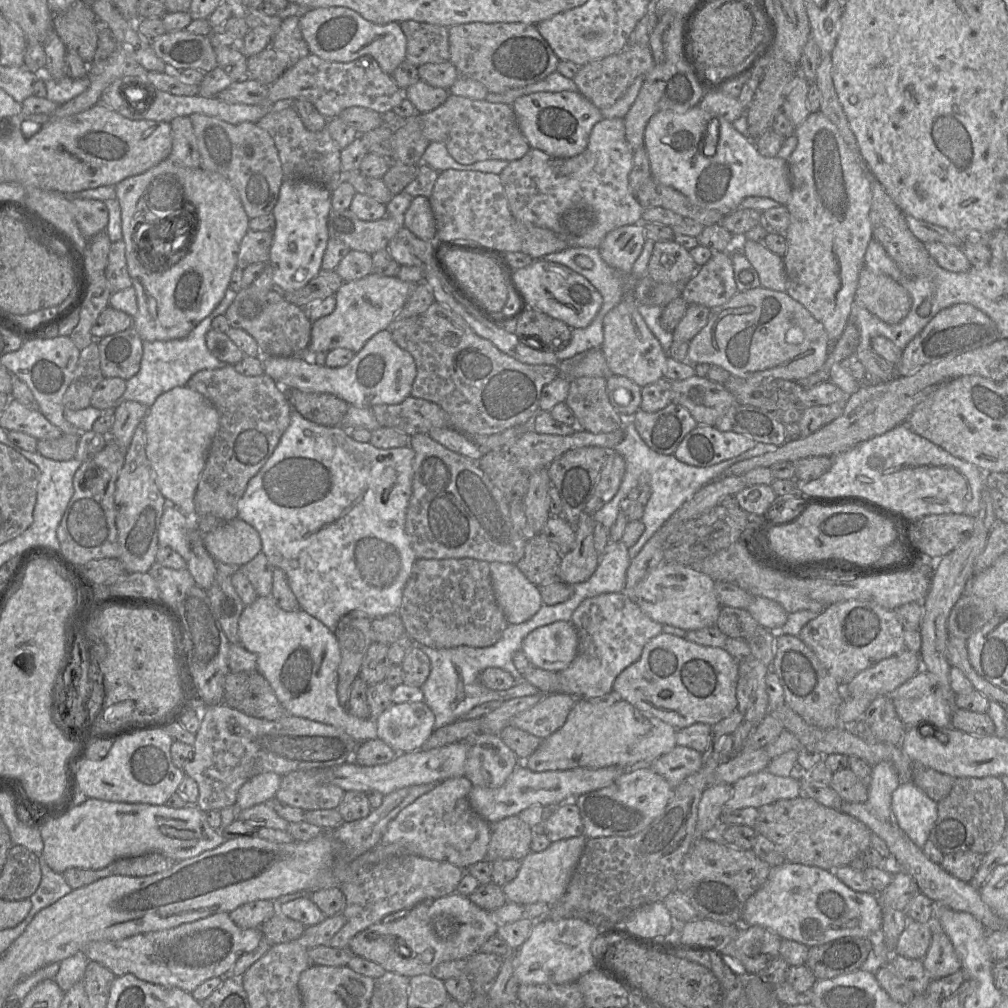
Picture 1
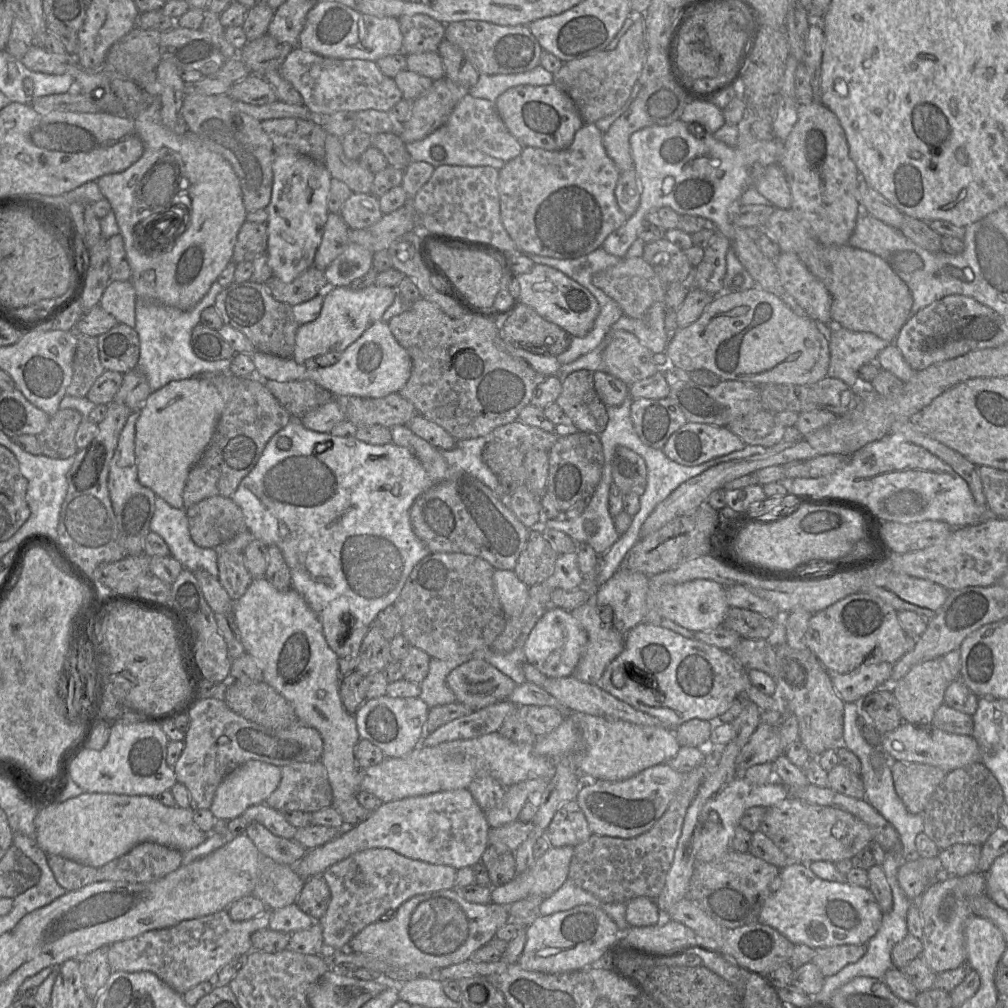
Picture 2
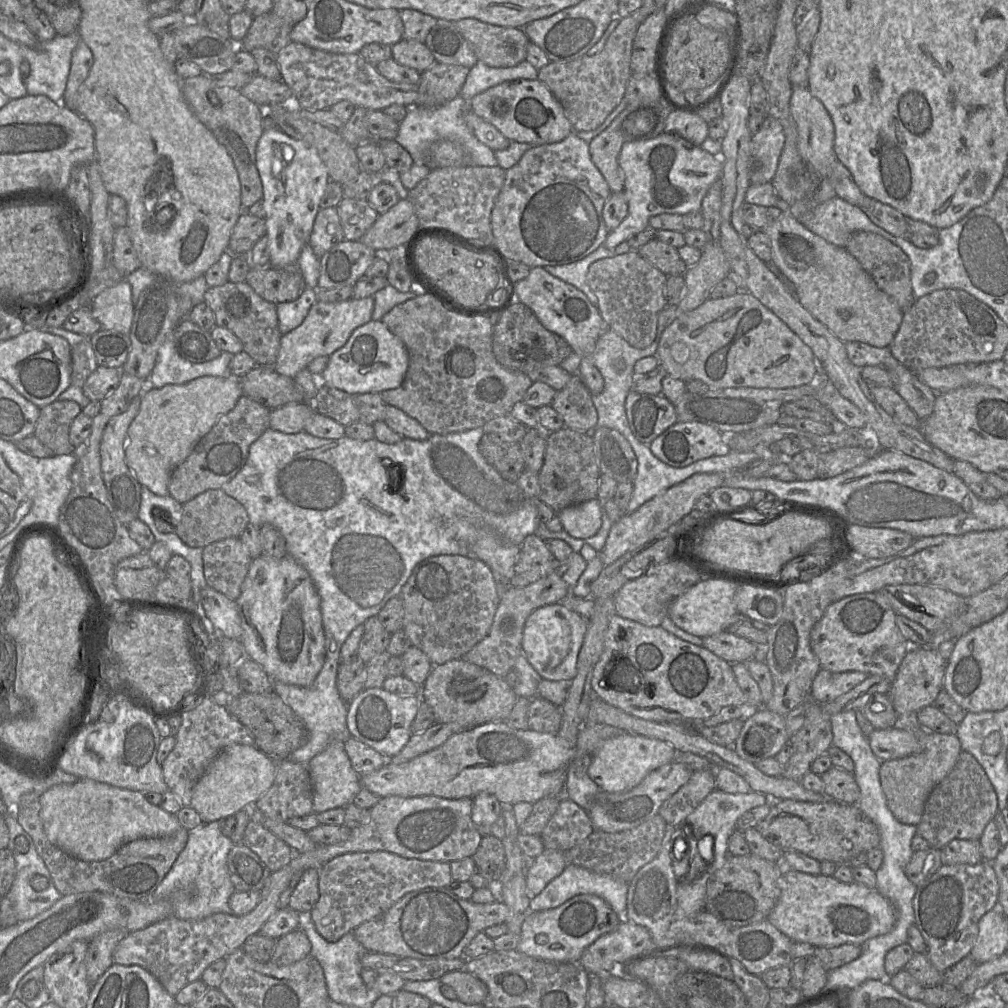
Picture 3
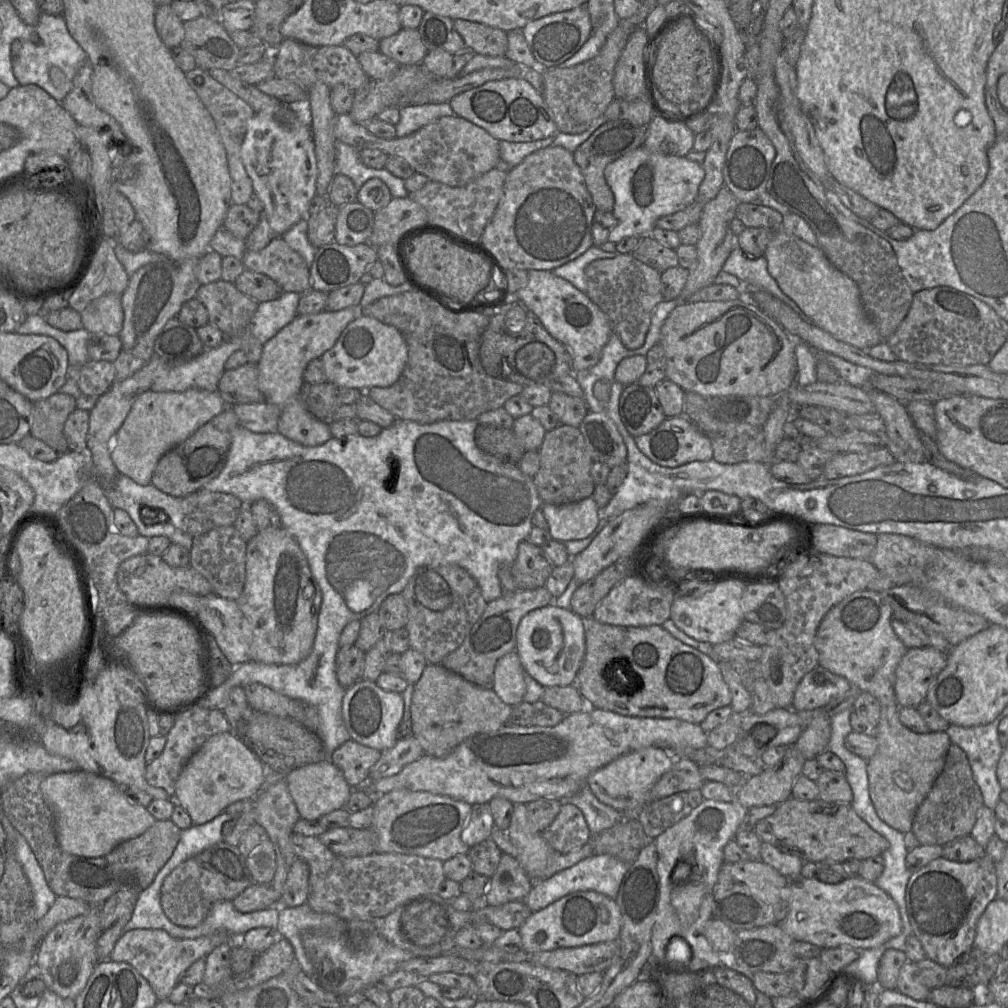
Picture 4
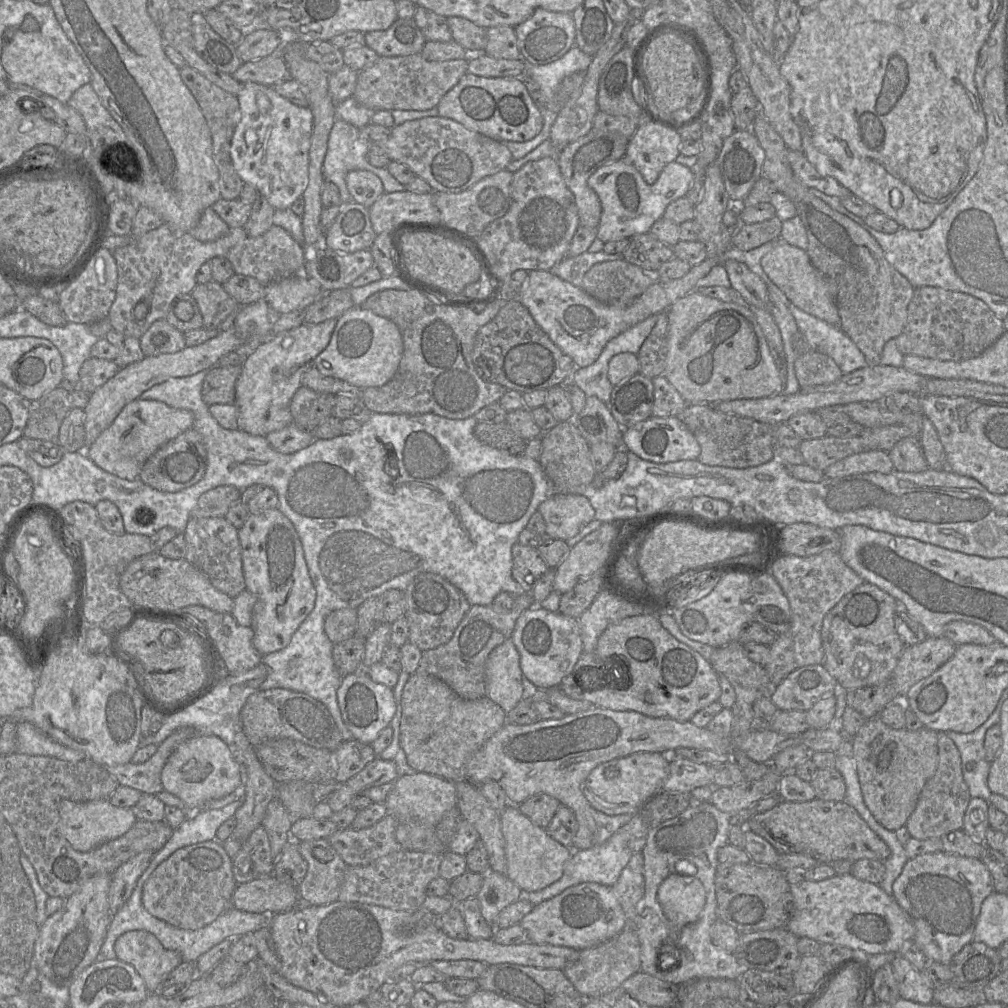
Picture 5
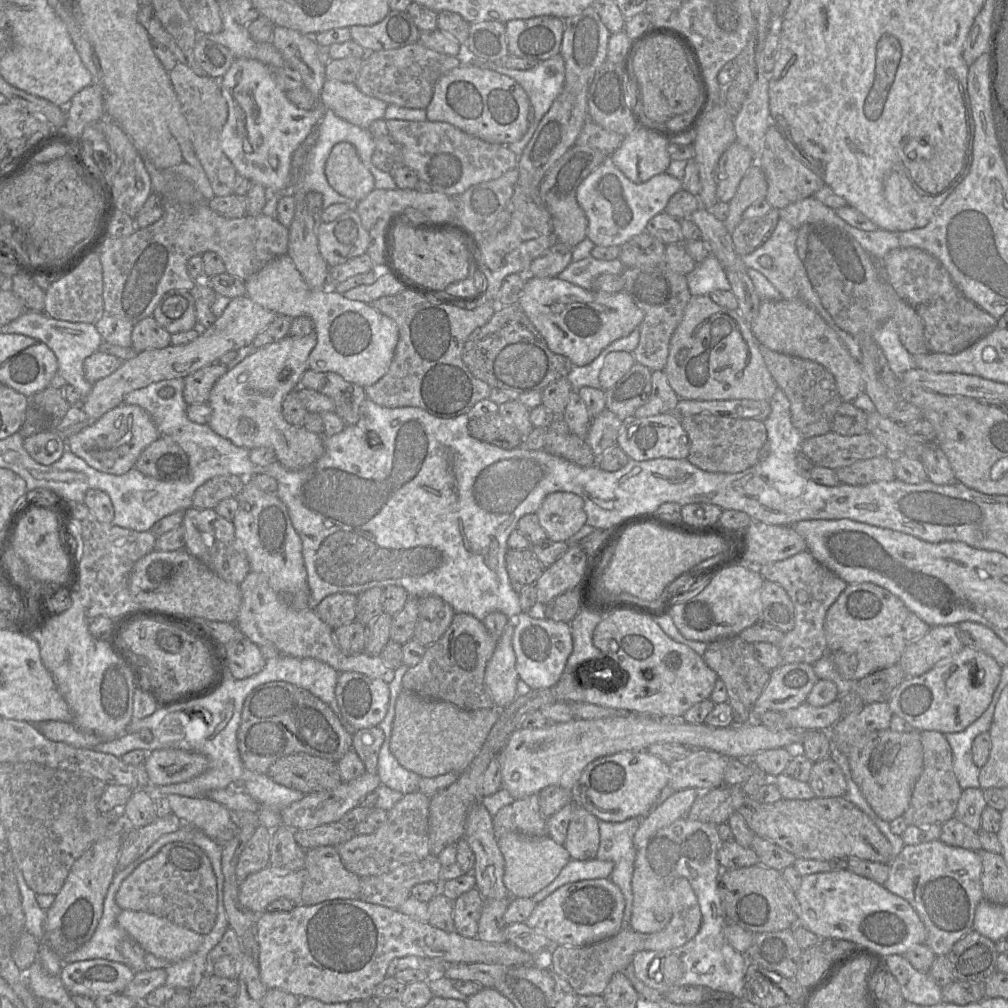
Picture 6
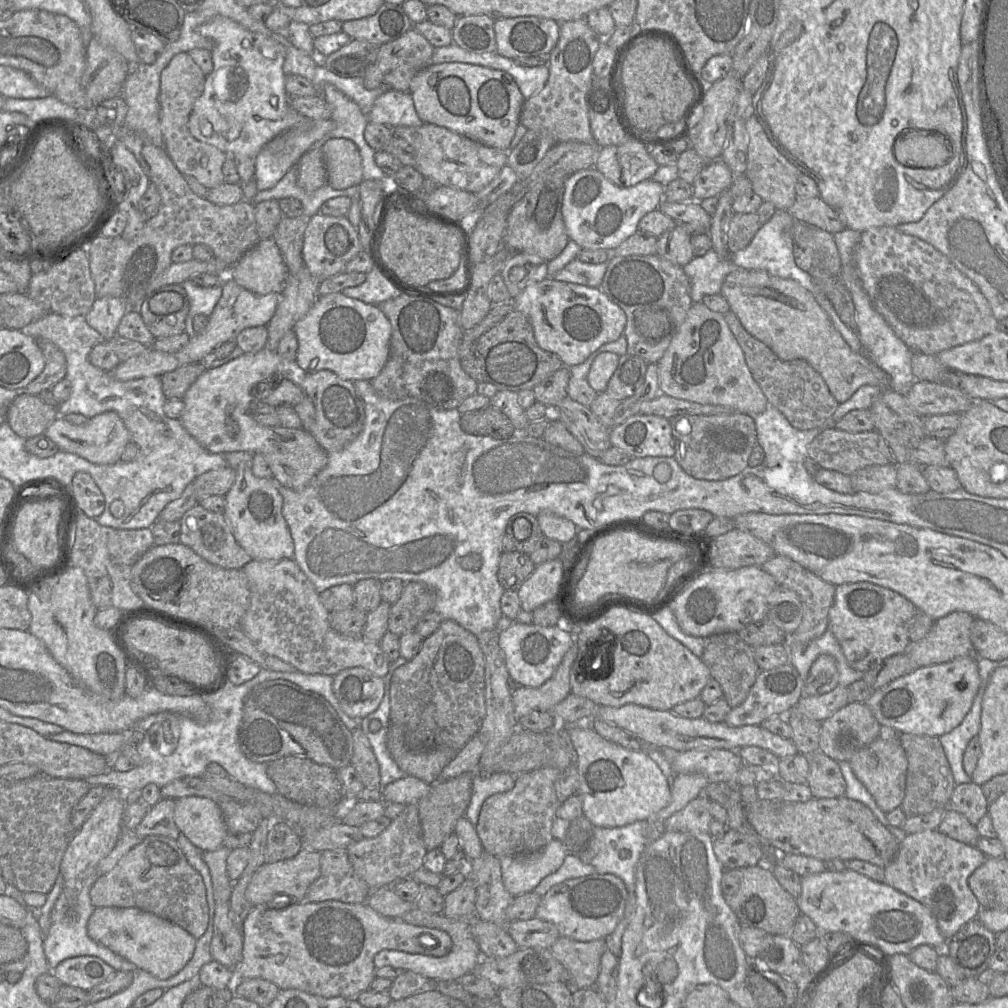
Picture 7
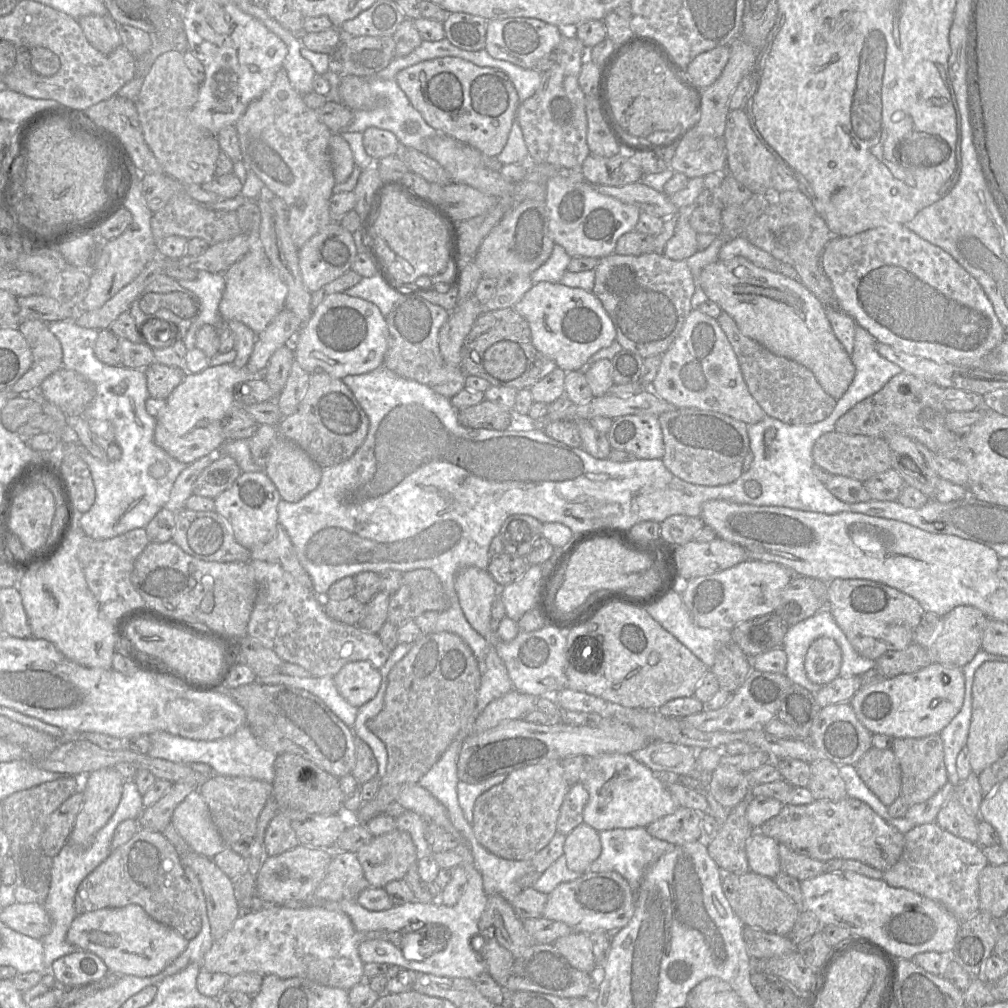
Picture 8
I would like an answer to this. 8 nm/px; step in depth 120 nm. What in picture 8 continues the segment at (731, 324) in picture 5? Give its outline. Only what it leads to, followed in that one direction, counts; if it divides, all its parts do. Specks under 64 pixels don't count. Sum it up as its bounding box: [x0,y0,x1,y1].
[650,309,766,425]

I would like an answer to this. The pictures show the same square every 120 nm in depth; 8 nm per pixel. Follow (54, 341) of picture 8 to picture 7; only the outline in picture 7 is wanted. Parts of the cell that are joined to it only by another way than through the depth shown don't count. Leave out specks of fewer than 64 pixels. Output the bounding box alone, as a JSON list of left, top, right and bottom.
[16,338,66,395]

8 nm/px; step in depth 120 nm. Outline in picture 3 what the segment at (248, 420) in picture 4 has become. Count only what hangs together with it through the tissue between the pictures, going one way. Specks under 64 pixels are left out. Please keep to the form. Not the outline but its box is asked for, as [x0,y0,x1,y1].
[269,403,313,434]

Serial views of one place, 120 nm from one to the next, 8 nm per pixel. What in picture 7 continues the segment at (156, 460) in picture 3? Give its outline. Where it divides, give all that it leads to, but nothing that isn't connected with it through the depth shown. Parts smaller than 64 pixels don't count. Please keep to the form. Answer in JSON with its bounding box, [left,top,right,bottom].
[44,411,131,464]

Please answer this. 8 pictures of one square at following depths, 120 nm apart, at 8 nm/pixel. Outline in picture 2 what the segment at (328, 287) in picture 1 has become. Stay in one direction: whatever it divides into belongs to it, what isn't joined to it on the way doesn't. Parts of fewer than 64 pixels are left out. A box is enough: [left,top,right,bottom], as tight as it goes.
[264,265,327,306]

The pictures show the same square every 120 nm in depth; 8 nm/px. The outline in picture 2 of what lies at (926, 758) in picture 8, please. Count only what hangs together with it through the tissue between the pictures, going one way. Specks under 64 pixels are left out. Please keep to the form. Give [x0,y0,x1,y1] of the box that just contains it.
[923,762,1004,850]

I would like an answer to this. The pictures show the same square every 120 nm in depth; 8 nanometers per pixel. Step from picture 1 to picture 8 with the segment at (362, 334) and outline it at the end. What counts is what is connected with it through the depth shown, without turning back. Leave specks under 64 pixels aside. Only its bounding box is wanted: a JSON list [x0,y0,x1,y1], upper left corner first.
[155,364,323,503]

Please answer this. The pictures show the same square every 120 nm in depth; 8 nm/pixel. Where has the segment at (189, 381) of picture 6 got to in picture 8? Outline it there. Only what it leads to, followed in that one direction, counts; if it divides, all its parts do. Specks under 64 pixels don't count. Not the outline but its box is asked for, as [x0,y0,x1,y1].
[144,362,187,399]

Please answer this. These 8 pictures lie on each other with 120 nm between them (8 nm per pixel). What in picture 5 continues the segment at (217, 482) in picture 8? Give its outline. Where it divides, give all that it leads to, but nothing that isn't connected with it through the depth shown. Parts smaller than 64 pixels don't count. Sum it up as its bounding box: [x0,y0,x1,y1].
[191,485,241,517]

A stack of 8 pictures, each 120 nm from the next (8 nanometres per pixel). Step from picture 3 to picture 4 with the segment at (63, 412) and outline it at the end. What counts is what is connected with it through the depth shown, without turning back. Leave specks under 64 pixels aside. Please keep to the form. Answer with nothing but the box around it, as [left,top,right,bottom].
[29,392,76,455]

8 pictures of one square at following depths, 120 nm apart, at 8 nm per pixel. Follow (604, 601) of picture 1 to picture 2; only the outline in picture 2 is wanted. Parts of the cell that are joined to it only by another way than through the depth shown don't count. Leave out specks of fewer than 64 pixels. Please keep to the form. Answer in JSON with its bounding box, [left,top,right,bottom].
[571,599,625,685]

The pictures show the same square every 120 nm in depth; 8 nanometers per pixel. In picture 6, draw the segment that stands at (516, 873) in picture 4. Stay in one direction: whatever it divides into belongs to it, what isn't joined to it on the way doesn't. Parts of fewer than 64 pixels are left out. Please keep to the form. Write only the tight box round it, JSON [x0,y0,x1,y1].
[477,898,511,943]

